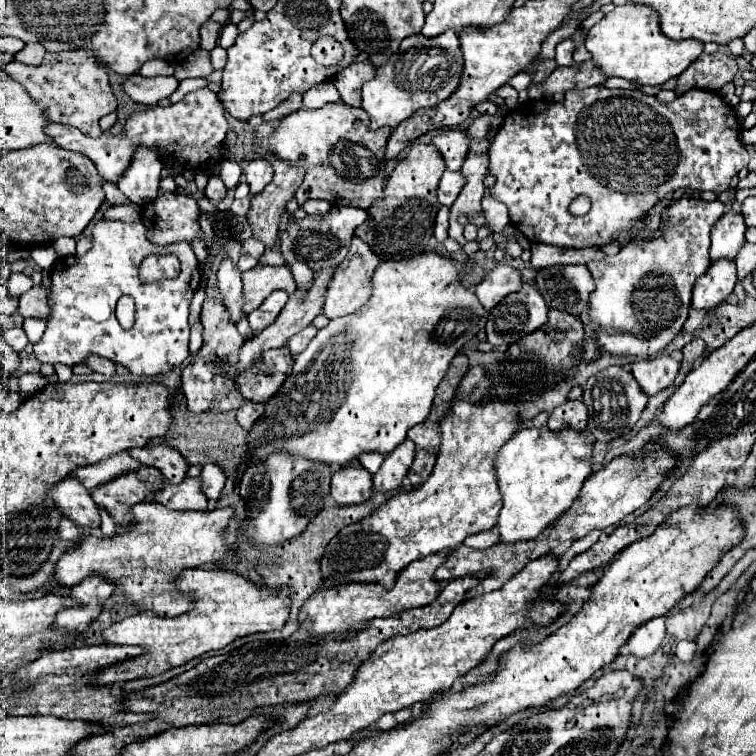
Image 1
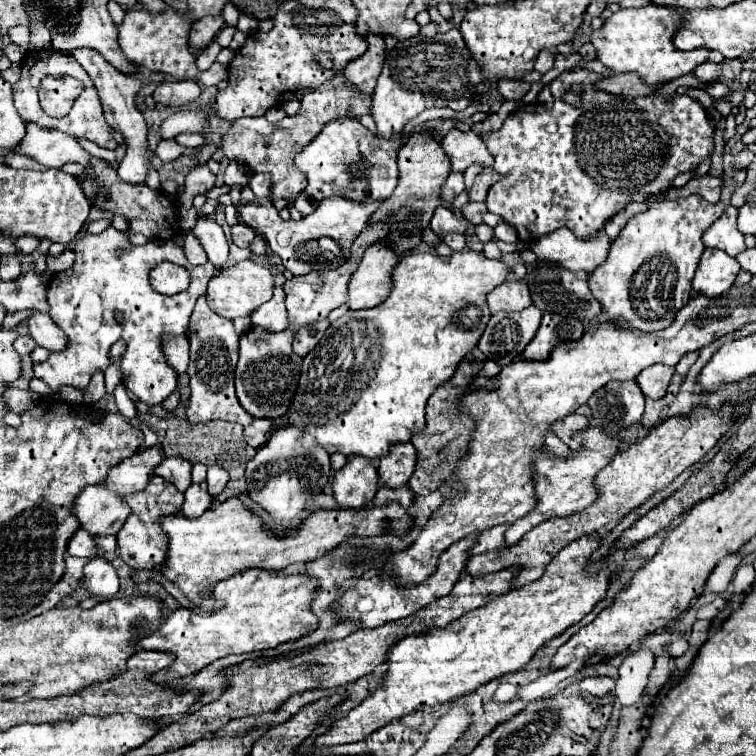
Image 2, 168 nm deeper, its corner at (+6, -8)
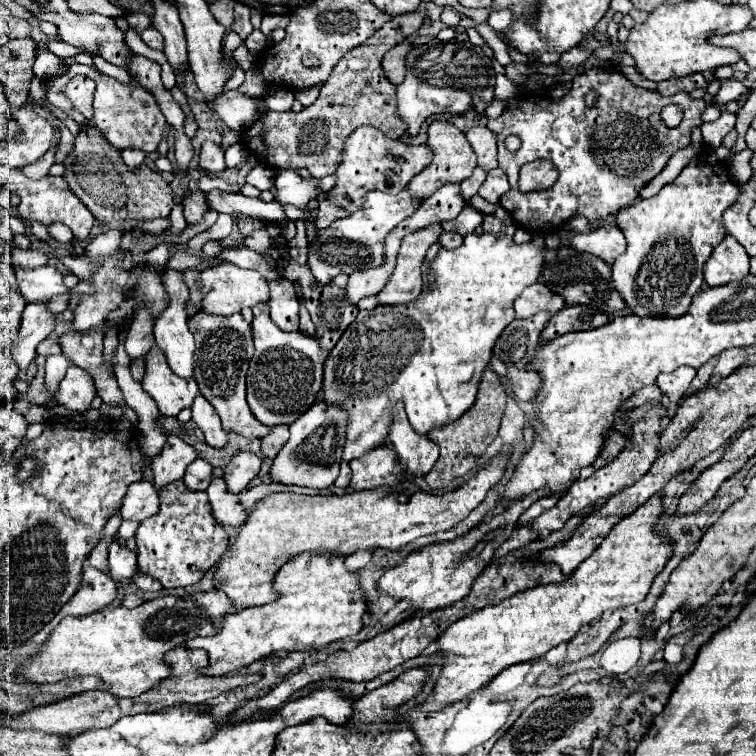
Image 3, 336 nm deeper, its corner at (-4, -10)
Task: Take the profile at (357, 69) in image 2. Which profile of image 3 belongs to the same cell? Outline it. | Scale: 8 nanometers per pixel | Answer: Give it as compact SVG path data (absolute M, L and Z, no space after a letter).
M404 40L402 44L396 44L394 48L390 48L390 52L388 52L388 54L384 56L384 60L382 60L384 72L386 72L388 80L390 80L394 86L398 86L398 84L404 80L404 76L406 76L404 60L406 60L406 56L408 56L408 52L410 52L412 48L414 48L412 42Z

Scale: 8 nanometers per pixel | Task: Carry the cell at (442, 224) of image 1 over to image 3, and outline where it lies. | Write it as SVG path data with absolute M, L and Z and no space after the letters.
M466 206L456 220L444 222L442 228L444 228L446 232L458 232L460 236L466 236L466 234L474 232L474 230L482 224L482 218L484 218L482 212L478 212L478 210L472 208L472 206Z

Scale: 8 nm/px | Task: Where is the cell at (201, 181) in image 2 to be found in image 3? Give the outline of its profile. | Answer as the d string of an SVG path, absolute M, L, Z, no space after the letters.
M206 140L202 144L202 150L200 150L200 168L206 174L220 176L226 170L226 164L224 164L224 148L220 144L214 144L214 142Z

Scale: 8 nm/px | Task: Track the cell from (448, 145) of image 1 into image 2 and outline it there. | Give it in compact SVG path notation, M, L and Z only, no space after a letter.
M450 130L442 138L442 148L450 158L452 172L464 172L472 162L478 162L480 166L492 166L494 156L488 152L484 140L470 132L460 132L460 130Z

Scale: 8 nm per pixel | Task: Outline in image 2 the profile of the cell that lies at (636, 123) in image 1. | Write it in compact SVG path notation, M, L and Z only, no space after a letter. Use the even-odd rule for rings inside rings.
M588 70L562 72L552 82L552 108L544 108L538 102L526 104L512 112L500 130L482 136L494 156L492 168L500 174L500 180L488 190L486 206L492 214L498 214L506 224L514 226L518 238L526 244L562 226L570 228L578 238L594 238L604 230L604 224L630 202L646 202L668 188L678 174L700 166L714 152L714 126L700 102L680 94L674 94L670 100L658 94L638 98L614 96L594 90L592 84L596 80L598 74ZM572 84L584 84L580 106L564 102L564 94Z

